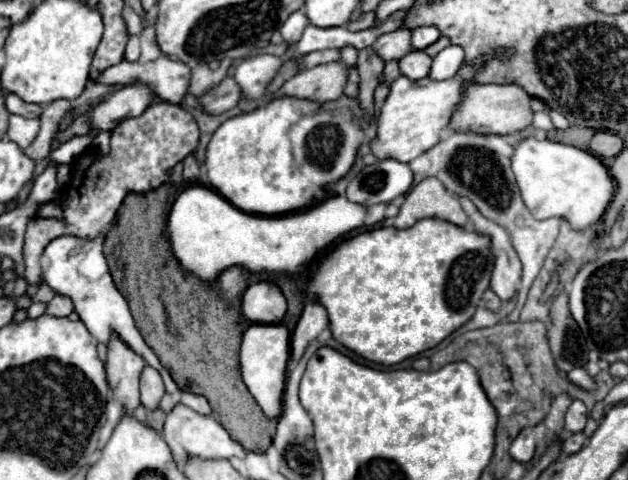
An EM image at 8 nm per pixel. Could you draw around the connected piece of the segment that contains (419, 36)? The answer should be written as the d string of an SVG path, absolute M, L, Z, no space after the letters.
M416 27L416 29L412 31L412 47L414 47L416 51L422 51L422 49L426 49L428 45L432 45L438 37L440 37L440 33L438 33L436 27Z

